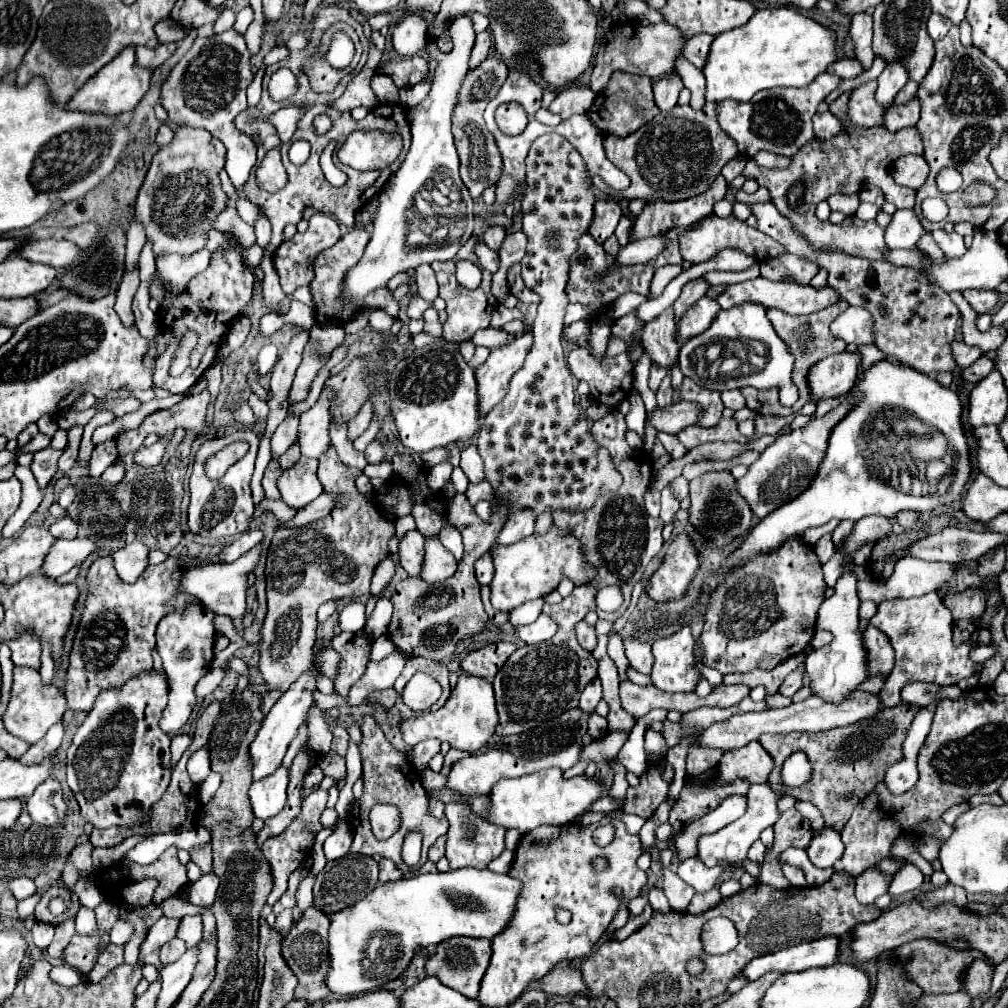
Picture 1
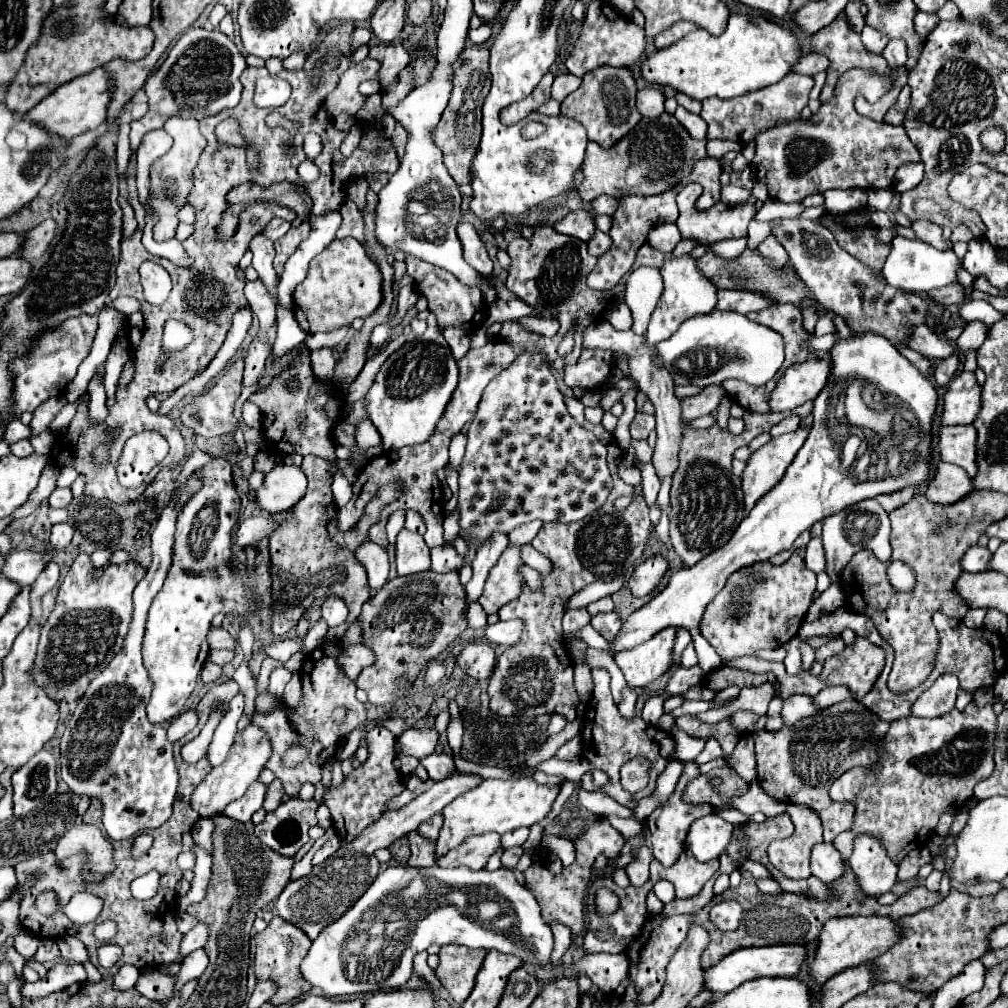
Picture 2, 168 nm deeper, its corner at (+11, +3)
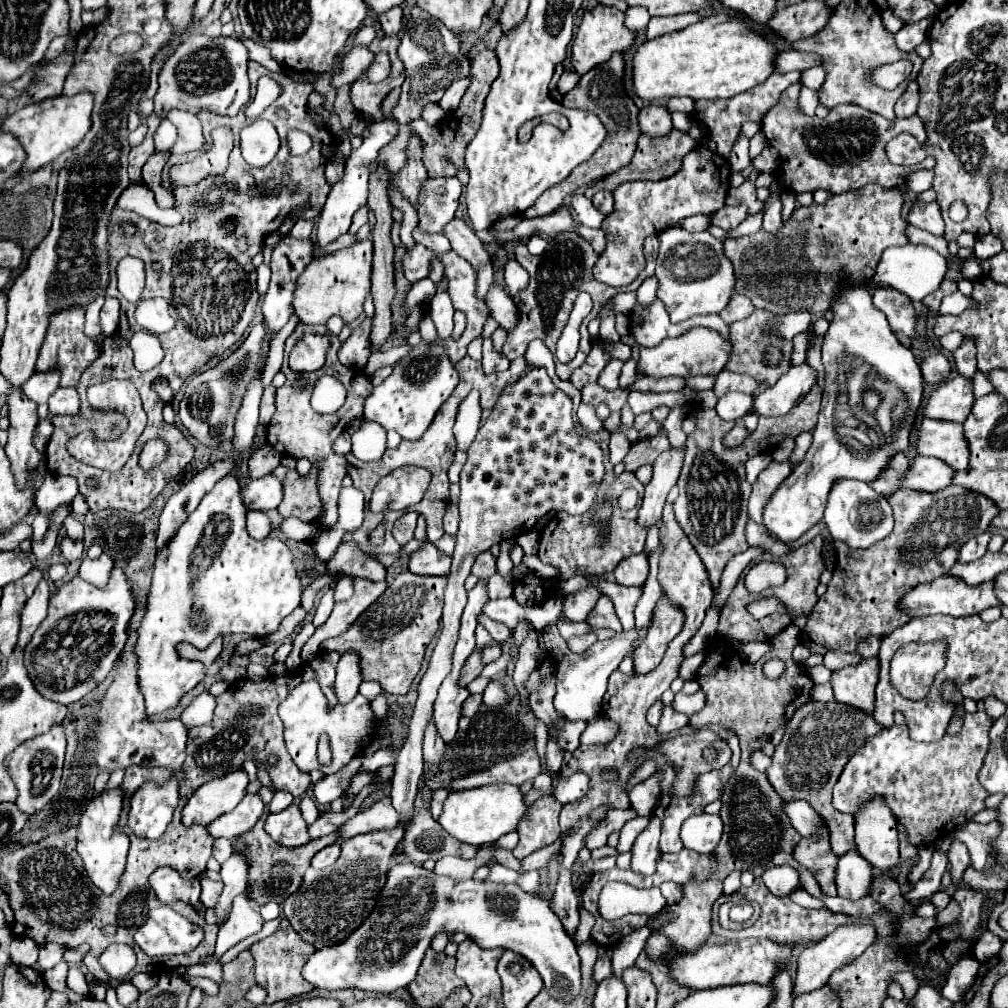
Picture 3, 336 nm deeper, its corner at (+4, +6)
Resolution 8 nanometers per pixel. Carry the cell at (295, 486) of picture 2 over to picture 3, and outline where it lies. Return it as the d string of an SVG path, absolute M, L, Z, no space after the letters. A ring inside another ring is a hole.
M273 474L263 476L259 480L249 480L247 490L243 492L243 500L253 510L273 510L281 504L281 482Z

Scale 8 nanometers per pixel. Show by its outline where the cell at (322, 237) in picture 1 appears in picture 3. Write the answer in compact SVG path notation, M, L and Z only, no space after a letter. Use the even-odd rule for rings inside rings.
M297 220L295 226L289 232L289 238L297 238L297 240L309 240L313 232L313 222L311 220Z

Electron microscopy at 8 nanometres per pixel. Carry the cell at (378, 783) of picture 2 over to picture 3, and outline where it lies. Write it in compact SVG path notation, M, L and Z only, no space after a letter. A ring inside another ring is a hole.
M356 755L344 768L325 776L323 780L319 780L313 788L313 796L319 804L331 804L335 798L343 798L349 790L351 778L359 771L362 766L362 757Z

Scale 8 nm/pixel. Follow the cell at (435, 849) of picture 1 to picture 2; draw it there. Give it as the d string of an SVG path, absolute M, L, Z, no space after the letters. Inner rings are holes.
M434 815L418 827L418 833L422 833L424 837L430 837L430 839L438 839L440 827L442 827L442 815Z

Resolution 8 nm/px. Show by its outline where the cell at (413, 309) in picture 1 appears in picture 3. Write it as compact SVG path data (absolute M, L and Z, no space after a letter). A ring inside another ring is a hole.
M446 291L436 293L430 302L430 316L436 326L439 338L447 339L452 335L454 312L449 294Z

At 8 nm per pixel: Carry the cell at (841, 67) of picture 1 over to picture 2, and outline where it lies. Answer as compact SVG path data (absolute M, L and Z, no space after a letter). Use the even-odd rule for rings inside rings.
M808 53L808 55L802 55L798 59L798 63L792 67L794 73L802 73L802 75L816 75L820 71L826 71L830 65L830 61L826 61L826 57L822 57L820 53Z

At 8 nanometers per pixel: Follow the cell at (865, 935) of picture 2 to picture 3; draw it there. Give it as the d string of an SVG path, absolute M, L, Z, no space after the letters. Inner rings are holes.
M839 926L837 930L833 930L833 934L825 936L821 942L809 944L801 954L799 954L799 962L797 962L797 978L795 978L795 988L793 994L805 994L805 992L813 992L817 988L821 988L829 976L841 968L847 966L849 962L853 962L857 956L861 956L877 938L877 932L873 930L873 926Z

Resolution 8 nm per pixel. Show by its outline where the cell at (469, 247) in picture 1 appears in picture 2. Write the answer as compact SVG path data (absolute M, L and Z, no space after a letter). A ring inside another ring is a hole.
M406 255L406 265L408 265L408 275L414 277L414 283L416 283L418 291L428 299L430 307L434 309L434 313L438 317L438 325L442 329L444 327L462 327L462 325L468 325L470 321L472 321L472 325L482 325L484 315L486 315L486 305L482 301L480 289L462 285L462 281L458 281L446 269L430 265L430 263L426 263L418 257Z

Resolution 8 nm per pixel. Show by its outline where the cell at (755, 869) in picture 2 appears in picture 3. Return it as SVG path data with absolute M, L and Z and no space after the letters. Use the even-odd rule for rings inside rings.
M771 866L771 868L765 870L765 874L761 876L761 880L777 896L787 896L791 890L801 888L799 874L791 866Z

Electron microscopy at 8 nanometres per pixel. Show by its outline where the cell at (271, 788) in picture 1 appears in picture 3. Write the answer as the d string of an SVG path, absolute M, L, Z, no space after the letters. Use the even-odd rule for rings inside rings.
M247 794L239 806L231 812L225 812L221 814L221 818L213 820L207 830L213 838L237 838L239 834L251 830L255 826L255 822L259 820L259 816L263 814L263 808L265 804L261 802L261 796L259 794Z

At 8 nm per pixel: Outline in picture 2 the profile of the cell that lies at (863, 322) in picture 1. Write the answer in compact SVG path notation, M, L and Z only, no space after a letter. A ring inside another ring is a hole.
M820 313L818 323L816 323L816 335L826 335L836 329L832 323L832 317L834 317L834 313Z

